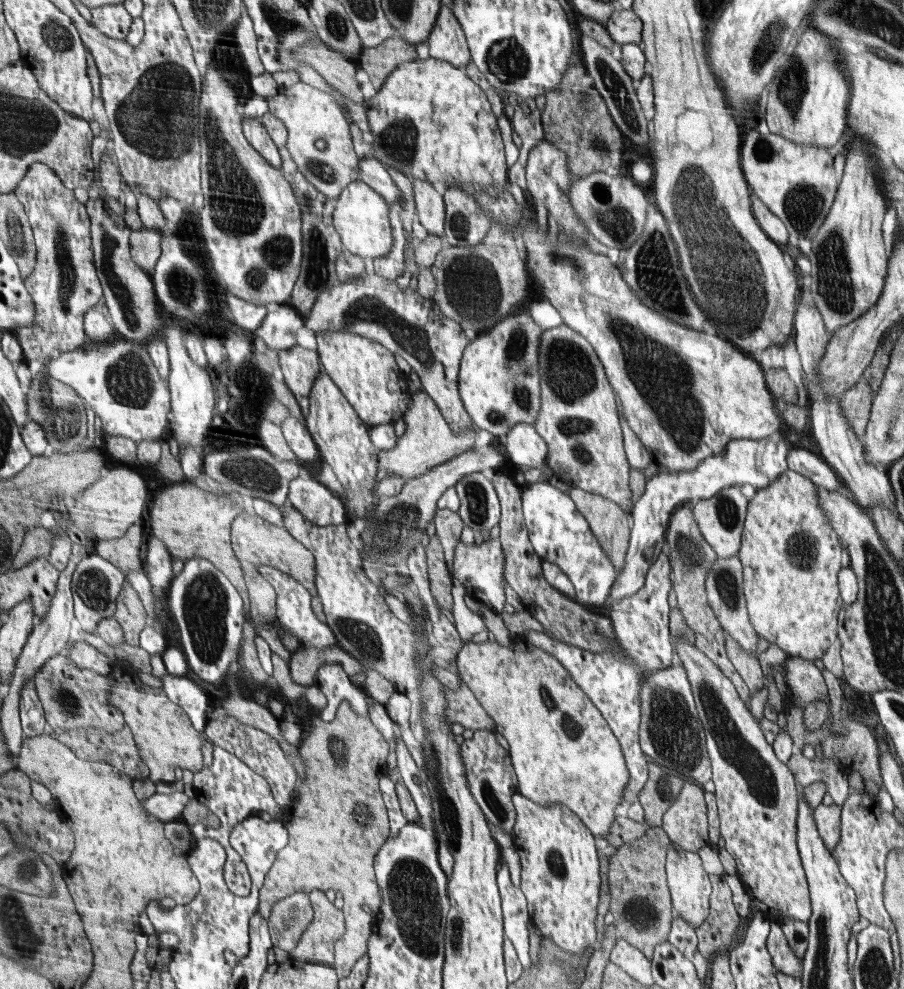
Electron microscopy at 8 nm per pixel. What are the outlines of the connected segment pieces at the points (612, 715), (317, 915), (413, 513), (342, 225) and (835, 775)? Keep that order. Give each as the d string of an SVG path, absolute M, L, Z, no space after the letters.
M663 551L650 565L645 585L636 594L609 605L608 617L612 621L614 635L620 643L620 654L583 651L568 643L553 639L547 632L528 631L524 634L528 643L554 655L554 658L566 667L566 670L576 680L578 687L590 696L609 723L613 733L617 735L621 743L621 750L625 754L626 767L630 771L629 784L626 785L622 795L626 806L638 800L646 780L649 780L649 768L646 768L648 762L644 756L645 752L640 750L640 698L644 679L652 673L668 668L672 662L674 648L672 648L672 640L668 634L668 614L670 614L671 605L668 604L668 592L670 590L672 590L670 564Z
M324 891L309 893L313 906L313 919L302 934L296 948L289 956L302 962L332 966L336 958L336 942L345 934L346 923L343 909L330 902Z
M490 443L485 446L474 446L455 456L452 460L434 467L419 477L407 479L402 490L391 497L382 497L380 505L373 512L371 521L366 521L362 537L361 566L365 574L376 582L376 566L387 572L408 574L406 562L410 550L421 544L424 530L434 518L436 500L440 500L446 489L453 487L465 474L483 471L495 471L500 465L508 461L507 455L502 455L504 448L500 443Z
M358 179L346 187L340 198L336 199L336 208L332 212L333 225L338 232L344 250L349 253L368 257L385 257L393 248L393 229L390 221L389 204L382 199L369 184Z
M799 753L793 755L786 766L794 774L798 786L807 787L813 782L825 782L828 787L827 792L833 798L834 803L841 807L849 797L848 773L841 770L834 760L817 757L814 760L808 760L802 753Z

